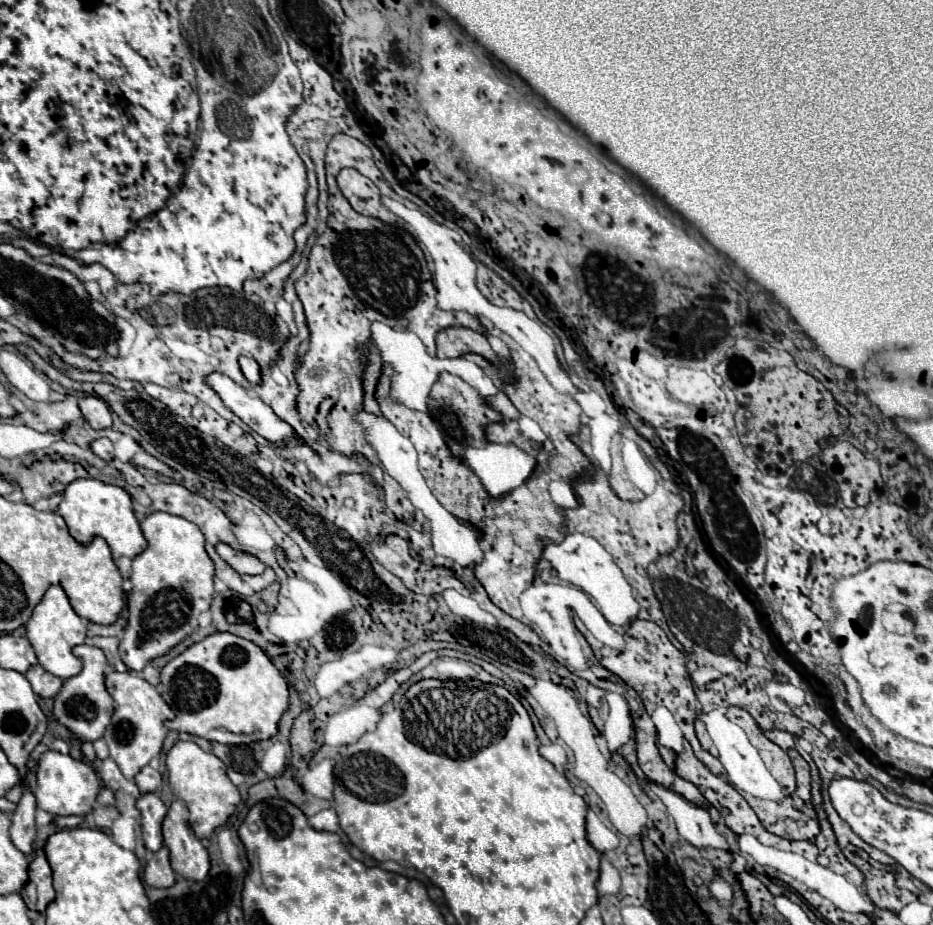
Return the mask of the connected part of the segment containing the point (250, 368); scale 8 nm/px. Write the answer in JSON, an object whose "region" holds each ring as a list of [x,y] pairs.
{"region":[[[240,358],[240,368],[244,372],[244,376],[252,382],[252,384],[260,384],[262,378],[260,378],[260,366],[256,364],[254,358]]]}

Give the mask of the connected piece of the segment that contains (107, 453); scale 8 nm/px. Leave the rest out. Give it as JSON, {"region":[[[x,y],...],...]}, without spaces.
{"region":[[[98,438],[98,440],[94,440],[90,448],[92,448],[94,454],[98,454],[98,456],[100,456],[102,460],[106,460],[106,462],[110,462],[110,460],[114,458],[114,454],[112,454],[114,446],[112,446],[112,442],[110,442],[108,438]]]}

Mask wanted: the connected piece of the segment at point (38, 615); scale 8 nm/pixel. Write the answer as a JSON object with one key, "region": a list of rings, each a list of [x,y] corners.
{"region":[[[50,586],[46,590],[46,594],[42,596],[42,600],[36,604],[36,608],[26,624],[26,636],[32,642],[32,648],[36,650],[38,664],[46,672],[66,680],[66,678],[76,676],[82,670],[82,662],[72,654],[72,648],[78,644],[84,644],[86,622],[72,610],[66,592],[60,586]]]}

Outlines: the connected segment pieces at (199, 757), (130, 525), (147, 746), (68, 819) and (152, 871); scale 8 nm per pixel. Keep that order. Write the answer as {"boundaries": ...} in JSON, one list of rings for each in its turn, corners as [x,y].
{"boundaries":[[[[176,742],[168,752],[166,766],[170,772],[170,788],[182,798],[190,810],[190,826],[198,838],[210,838],[212,832],[226,824],[240,804],[240,792],[226,776],[226,766],[214,754],[204,752],[194,742]]],[[[82,478],[74,480],[64,490],[58,512],[66,520],[68,532],[76,542],[88,544],[94,540],[94,536],[100,536],[110,546],[114,560],[118,560],[122,556],[134,558],[136,554],[144,552],[148,546],[146,538],[142,536],[140,524],[134,516],[132,500],[130,500],[128,492],[118,488],[118,486],[110,486],[110,484],[104,484],[100,480],[82,480]]],[[[110,670],[106,674],[106,690],[114,698],[116,708],[112,714],[112,722],[104,732],[104,742],[108,744],[110,758],[118,764],[122,774],[136,776],[146,764],[150,764],[152,758],[160,754],[162,742],[168,734],[164,722],[172,720],[174,712],[162,700],[158,690],[134,672],[120,674],[116,670]]],[[[58,816],[58,818],[54,820],[54,824],[56,824],[60,830],[74,828],[74,826],[82,824],[82,822],[84,822],[84,818],[80,818],[80,816]]],[[[162,846],[158,852],[154,852],[152,860],[148,860],[144,868],[144,882],[154,888],[168,888],[174,884],[174,870],[170,868],[168,848]]]]}

